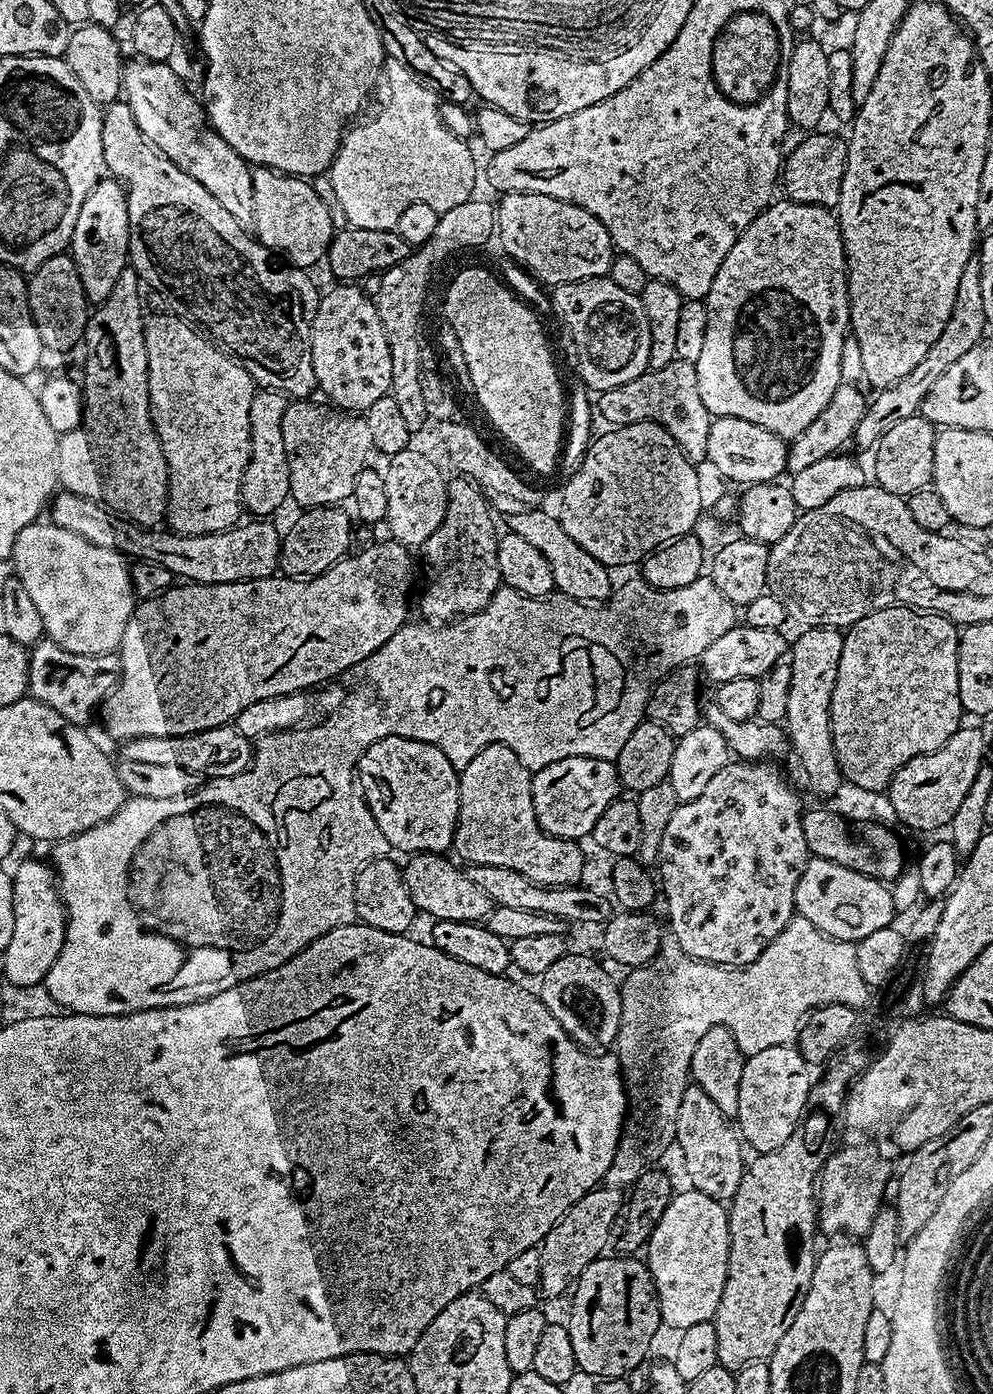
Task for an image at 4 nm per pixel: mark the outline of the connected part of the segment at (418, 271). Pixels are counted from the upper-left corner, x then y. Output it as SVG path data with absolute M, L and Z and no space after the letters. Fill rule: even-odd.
M473 198L467 200L459 206L454 206L453 209L440 213L438 224L434 226L434 231L426 242L415 247L409 251L408 256L398 262L397 266L392 266L379 277L379 284L374 293L374 301L377 308L378 316L382 321L382 328L390 348L391 356L391 386L389 395L394 398L401 412L401 417L405 419L405 425L408 430L414 434L420 433L419 431L428 424L429 417L426 412L425 403L423 401L423 393L420 385L420 374L422 373L422 342L418 336L420 334L420 318L422 310L426 302L426 296L432 282L432 278L436 270L441 266L442 262L450 255L468 248L476 248L486 243L490 236L495 235L496 226L496 211L495 205L492 205L486 200L479 200Z

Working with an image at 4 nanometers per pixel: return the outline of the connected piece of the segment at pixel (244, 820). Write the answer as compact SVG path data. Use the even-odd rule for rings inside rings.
M636 578L626 581L621 588L619 585L606 606L567 598L523 596L518 590L501 586L490 598L490 602L486 602L486 606L474 614L461 616L451 622L412 623L404 623L389 640L378 646L378 650L374 650L374 654L370 654L370 658L352 668L350 679L356 685L321 724L309 723L307 726L288 728L284 732L271 732L269 736L262 736L255 741L252 766L245 772L230 778L209 779L182 798L134 796L125 799L123 806L113 816L106 818L106 822L79 832L77 836L57 840L51 845L50 864L58 877L60 899L64 902L64 911L68 917L64 945L43 983L54 1003L61 1004L64 1007L61 1009L77 1016L129 1016L151 1008L193 1004L214 994L222 994L222 990L230 990L230 986L238 986L238 982L246 982L282 966L330 930L357 923L354 906L356 876L362 866L388 856L390 852L386 834L378 830L374 814L370 814L364 797L354 783L356 765L370 745L387 736L401 736L433 744L442 750L442 754L446 754L450 766L457 770L470 766L472 759L491 744L510 746L510 750L518 754L518 762L522 762L522 766L526 766L531 773L538 772L559 759L579 755L582 758L614 762L618 754L622 754L622 746L626 746L630 734L634 734L636 727L645 719L644 711L650 691L650 679L644 673L644 660L636 656L632 649L632 632L646 651L653 652L658 659L664 660L668 670L675 670L699 661L700 655L706 646L710 646L710 642L714 642L714 638L722 638L726 630L737 627L738 609L730 602L730 598L722 595L722 590L718 590L710 578L695 580L690 582L690 586L678 586L678 590L652 588L642 578Z

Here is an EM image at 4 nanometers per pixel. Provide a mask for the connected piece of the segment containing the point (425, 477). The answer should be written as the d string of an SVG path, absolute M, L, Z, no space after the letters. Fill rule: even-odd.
M410 446L389 457L386 463L383 481L386 487L386 527L390 530L389 535L409 548L421 547L445 517L448 501L446 476L443 476L432 459Z

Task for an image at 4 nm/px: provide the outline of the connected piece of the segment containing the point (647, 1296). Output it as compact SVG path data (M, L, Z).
M605 1254L590 1262L574 1285L572 1313L566 1317L577 1369L595 1378L624 1378L648 1356L656 1331L662 1328L660 1302L647 1263L632 1254Z

